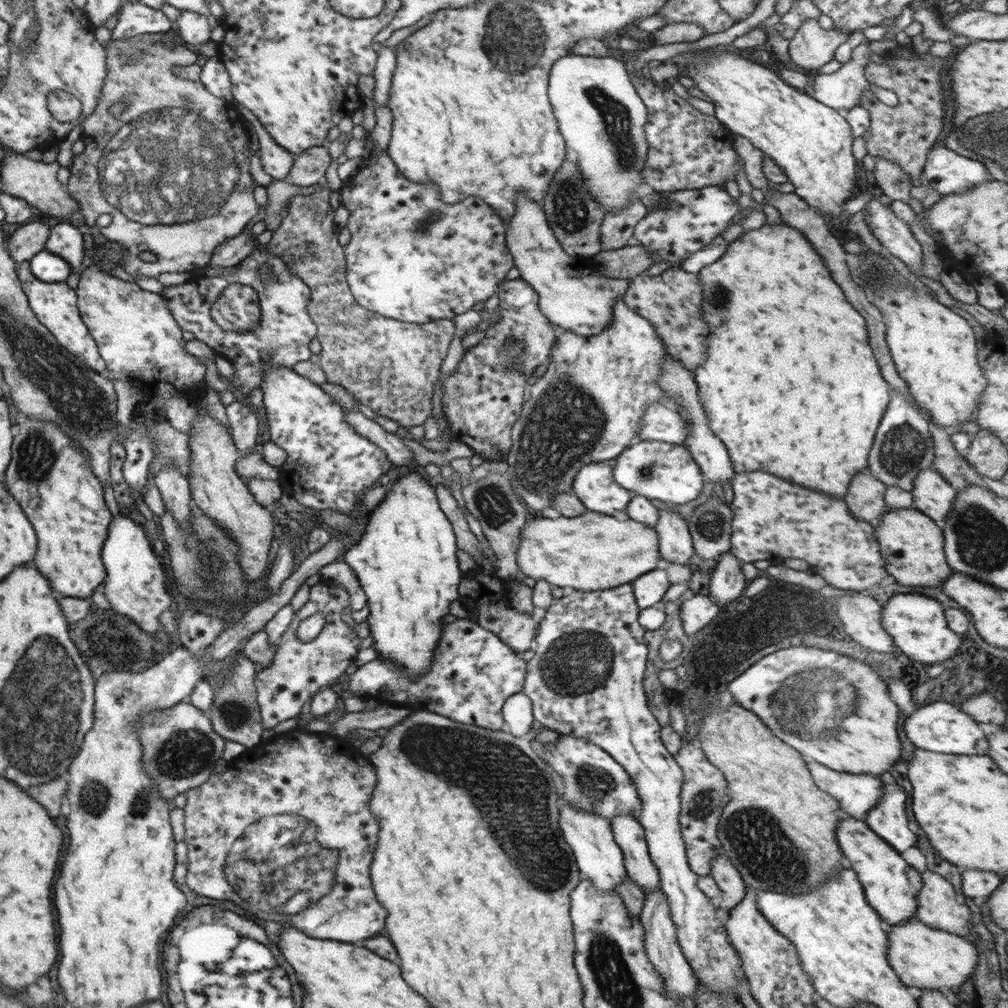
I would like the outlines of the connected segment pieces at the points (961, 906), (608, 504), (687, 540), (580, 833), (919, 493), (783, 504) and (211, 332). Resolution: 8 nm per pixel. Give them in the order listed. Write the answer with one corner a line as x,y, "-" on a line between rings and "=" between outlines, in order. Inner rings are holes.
928,869
920,874
922,890
917,894
917,920
928,928
963,936
973,944
975,938
974,927
970,923
971,911
964,902
958,900
953,885
=
607,462
585,464
572,481
572,492
587,511
623,516
632,493
622,488
613,477
614,469
=
659,510
655,529
659,538
661,559
688,565
695,554
693,540
686,520
672,510
=
562,800
562,802
564,802
564,806
560,808
560,830
564,834
566,843
572,849
579,873
585,874
598,892
618,893
618,884
622,886
622,882
628,878
628,874
624,854
613,835
611,821
599,814
581,811
568,801
=
934,466
925,468
916,475
911,493
914,507
939,525
952,510
957,496
957,490
=
739,472
731,478
731,530
732,555
742,563
769,561
772,566
782,566
786,560
806,560
808,566
821,576
825,584
842,590
867,592
870,586
880,584
887,576
884,557
880,554
875,527
872,522
852,516
843,499
832,498
824,492
808,490
792,481
770,476
768,472
=
265,247
254,250
248,258
243,260
242,264
236,265
231,272
225,272
222,276
200,278
199,281
192,282
189,280
183,284
165,286
165,289
159,294
164,297
165,303
168,304
168,308
171,309
177,323
181,324
181,328
188,330
188,332
192,332
196,339
205,342
216,354
221,355
233,364
235,369
234,379
230,385
231,389
236,391
242,401
248,403
251,391
254,390
254,388
262,388
264,367
268,366
264,365
262,362
263,352
274,352
270,358
270,364
272,365
270,368
280,368
280,366
284,366
284,368
292,369
294,364
308,361
310,356
312,356
309,344
312,338
317,336
317,326
314,324
314,321
308,312
308,304
311,300
310,289
304,284
302,279
289,271
287,264
281,260
279,256
270,254
269,250
-
263,264
269,264
269,267
273,272
273,279
268,279
267,281
261,279
259,268
261,268
-
230,283
240,283
251,286
258,293
261,319
253,333
234,334
233,330
224,330
224,328
212,318
212,306
214,306
214,302
216,302
219,294

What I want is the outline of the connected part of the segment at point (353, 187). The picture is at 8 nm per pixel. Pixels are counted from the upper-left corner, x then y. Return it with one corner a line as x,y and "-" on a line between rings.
382,151
382,154
375,159
364,159
362,165
354,173
351,179
348,179
340,188
341,204
349,210
350,216
346,223
346,228
350,230
351,240
343,247
346,259
346,278
349,289
358,301
360,306
377,312
382,316
401,320
406,323
430,323
441,319
453,320
455,316
468,312
474,304
485,302
491,296
494,296
499,288
499,285
504,281
508,270
515,266
513,256
507,247
505,239
506,222
500,215
493,211
493,208
474,196
468,196
464,200
459,200
454,204
445,203
442,200
440,189
434,183
417,183
406,178
399,172
396,163
389,157
387,151

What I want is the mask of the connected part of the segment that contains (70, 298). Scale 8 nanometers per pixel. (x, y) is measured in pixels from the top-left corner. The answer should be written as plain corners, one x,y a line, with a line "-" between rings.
29,261
20,263
19,277
23,281
23,288
26,290
35,315
45,326
51,329
55,339
61,345
64,345
64,348
82,359
90,369
95,370
95,372
104,372
107,369
107,364
105,360
100,358
100,354
98,354
99,348
96,348
96,341
92,338
88,327
80,316
78,293
66,281
56,283
41,281
34,276

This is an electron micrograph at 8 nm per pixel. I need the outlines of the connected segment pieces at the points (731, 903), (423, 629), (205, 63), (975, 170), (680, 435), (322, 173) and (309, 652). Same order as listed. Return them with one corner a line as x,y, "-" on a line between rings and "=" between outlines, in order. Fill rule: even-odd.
722,853
722,856
716,856
712,860
712,879
716,882
723,896
722,904
719,907
721,916
736,908
737,904
744,898
747,891
740,874
732,862
=
413,471
398,473
385,481
388,480
392,481
392,486
386,498
369,514
361,538
343,556
367,596
370,606
367,622
374,638
372,648
378,657
396,663
409,677
417,677
423,675
433,661
433,651
440,642
443,626
450,619
449,604
459,598
463,572
458,567
453,526
440,510
437,494
428,483
428,476
=
218,56
202,59
201,68
202,73
199,80
206,90
222,100
232,102
230,75
221,59
=
934,147
928,152
923,174
941,195
959,193
992,180
983,163
946,147
=
650,403
648,410
641,418
642,428
638,437
642,441
658,441
668,444
684,445
690,425
673,408
662,406
662,403
=
323,146
309,148
294,159
285,181
296,186
312,186
320,180
324,181
332,159
329,149
=
328,580
310,586
308,602
294,613
287,630
282,633
271,665
255,674
257,701
264,729
272,729
284,720
298,718
300,708
306,701
321,689
336,684
355,660
361,640
347,617
350,606
350,594
344,587
-
314,614
324,614
325,625
312,641
300,641
296,636
298,624

